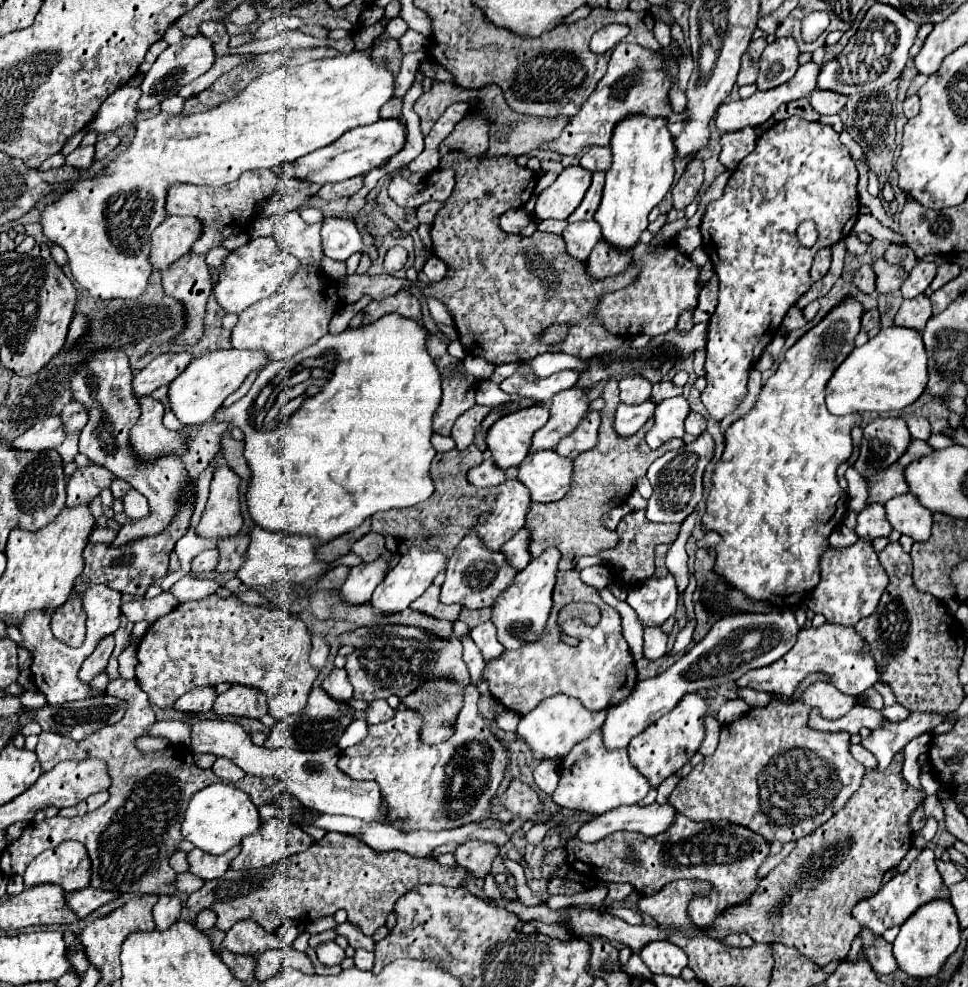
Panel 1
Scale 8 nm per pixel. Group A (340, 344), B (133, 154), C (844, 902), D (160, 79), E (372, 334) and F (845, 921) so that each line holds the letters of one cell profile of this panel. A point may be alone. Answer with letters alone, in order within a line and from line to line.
A E
B
C F
D

